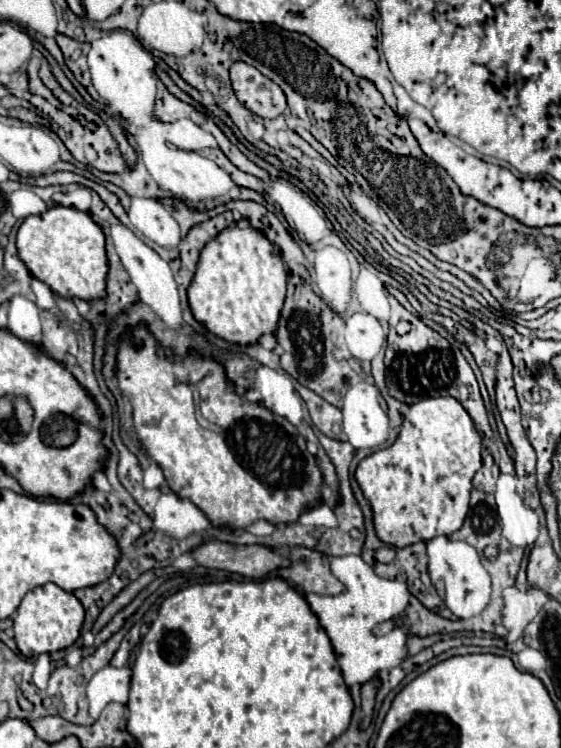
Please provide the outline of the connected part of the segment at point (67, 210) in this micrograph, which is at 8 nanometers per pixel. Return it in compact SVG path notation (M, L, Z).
M54 205L42 215L30 215L18 229L16 247L28 271L60 297L80 297L92 301L106 295L106 241L102 229L90 219L88 213L74 207Z

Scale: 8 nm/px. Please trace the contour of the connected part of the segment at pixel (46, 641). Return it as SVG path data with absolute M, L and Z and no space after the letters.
M46 583L24 595L12 619L14 639L20 653L28 659L36 659L42 653L66 649L80 637L80 627L84 623L84 607L74 593L60 589L56 583Z

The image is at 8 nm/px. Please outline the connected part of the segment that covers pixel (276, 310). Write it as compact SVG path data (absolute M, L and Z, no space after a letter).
M226 227L200 251L196 275L188 287L188 303L196 321L214 335L238 343L256 343L260 335L274 333L286 297L288 271L276 247L258 229Z

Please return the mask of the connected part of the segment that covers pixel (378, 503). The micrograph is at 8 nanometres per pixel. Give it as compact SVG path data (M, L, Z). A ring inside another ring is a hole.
M428 397L410 405L396 441L356 467L356 481L370 501L378 539L406 547L458 531L468 513L472 477L482 467L480 449L482 437L454 397Z

